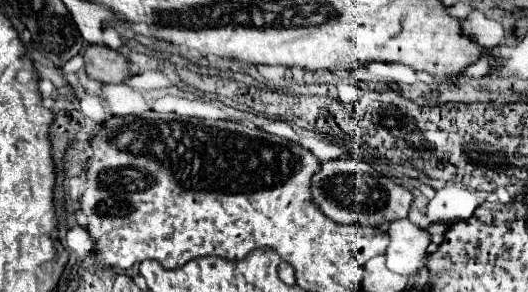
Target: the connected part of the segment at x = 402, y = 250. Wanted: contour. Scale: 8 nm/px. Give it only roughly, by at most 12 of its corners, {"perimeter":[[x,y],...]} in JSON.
{"perimeter":[[408,219],[390,223],[386,267],[412,275],[430,235]]}

